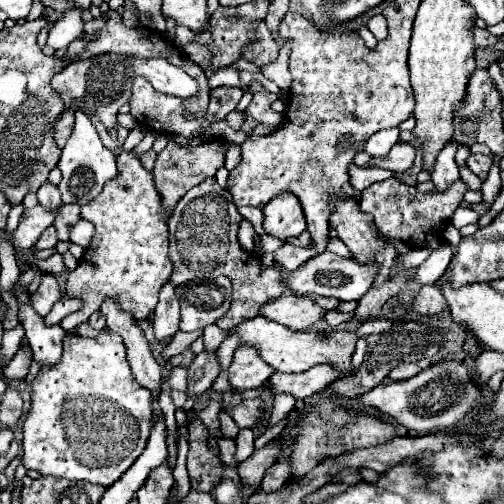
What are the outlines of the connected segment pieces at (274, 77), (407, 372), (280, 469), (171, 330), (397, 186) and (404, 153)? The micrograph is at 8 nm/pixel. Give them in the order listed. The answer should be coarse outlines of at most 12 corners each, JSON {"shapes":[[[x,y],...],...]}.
{"shapes":[[[285,43],[276,62],[261,68],[262,74],[283,91],[292,76],[288,69],[290,49]],[[432,360],[400,364],[388,374],[390,380],[408,380],[428,368]],[[288,462],[266,470],[262,492],[278,492],[290,476]],[[172,282],[160,288],[152,330],[158,340],[178,332],[180,306]],[[396,178],[362,192],[360,210],[386,238],[430,250],[466,184],[424,194]],[[396,142],[388,156],[372,158],[370,166],[406,172],[416,148]]]}

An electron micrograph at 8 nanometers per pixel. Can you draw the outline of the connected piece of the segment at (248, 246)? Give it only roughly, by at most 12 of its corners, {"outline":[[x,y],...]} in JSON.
{"outline":[[243,218],[238,231],[238,240],[243,249],[255,249],[254,226]]}

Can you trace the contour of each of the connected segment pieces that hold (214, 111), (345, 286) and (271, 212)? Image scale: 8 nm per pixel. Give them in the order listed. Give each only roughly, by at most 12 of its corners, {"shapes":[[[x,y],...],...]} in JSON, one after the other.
{"shapes":[[[240,88],[210,90],[208,122],[222,120],[242,98]],[[322,252],[288,274],[294,294],[358,300],[376,268]],[[292,194],[262,208],[262,228],[282,242],[306,230],[304,212]]]}

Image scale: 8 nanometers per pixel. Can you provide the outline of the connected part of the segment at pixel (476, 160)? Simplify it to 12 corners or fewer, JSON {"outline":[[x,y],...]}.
{"outline":[[470,154],[468,168],[480,180],[486,180],[494,164],[492,156]]}

